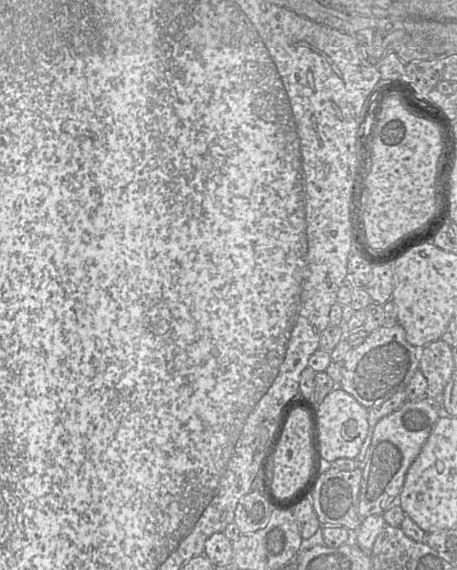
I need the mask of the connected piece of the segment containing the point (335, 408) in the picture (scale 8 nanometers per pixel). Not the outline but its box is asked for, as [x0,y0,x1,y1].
[316,387,368,463]

